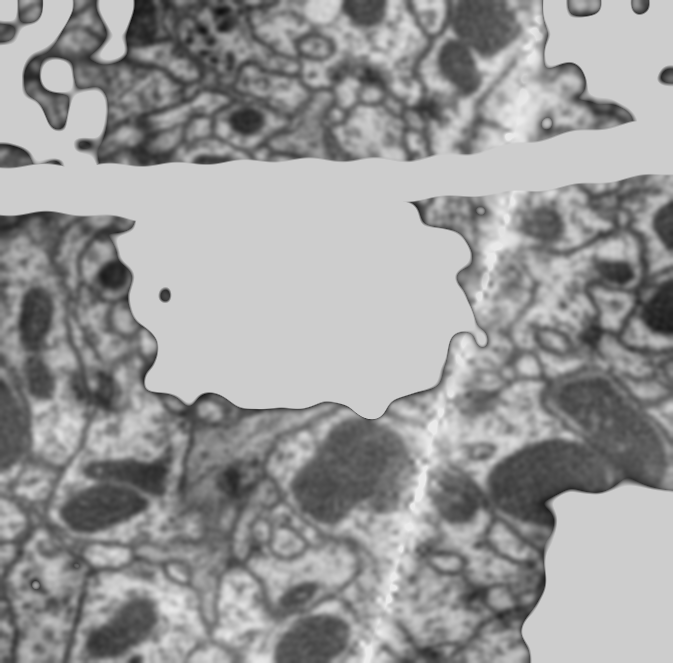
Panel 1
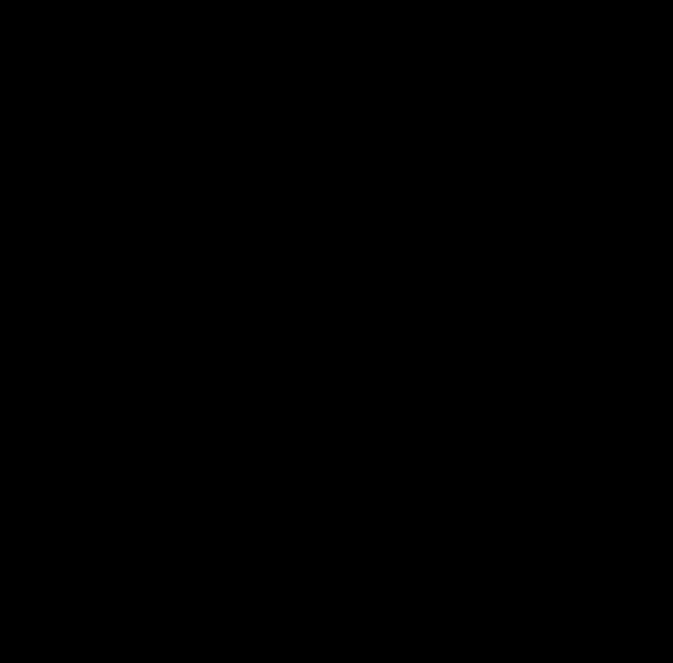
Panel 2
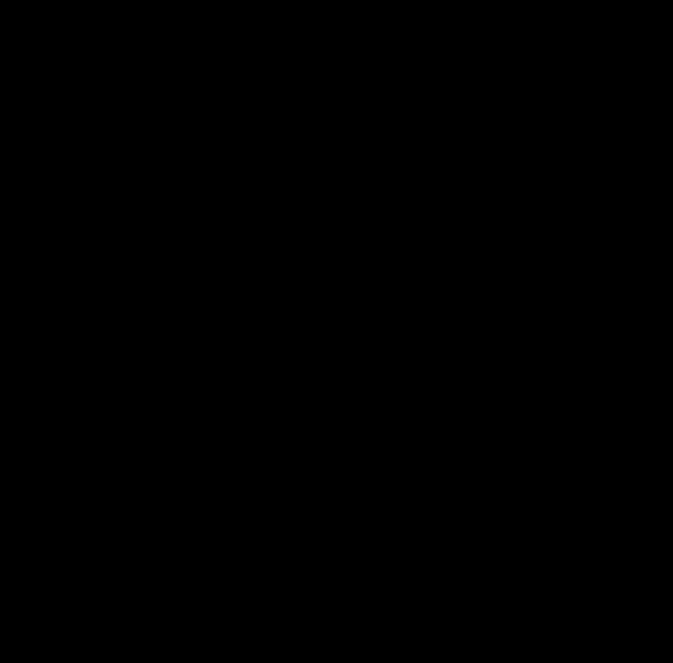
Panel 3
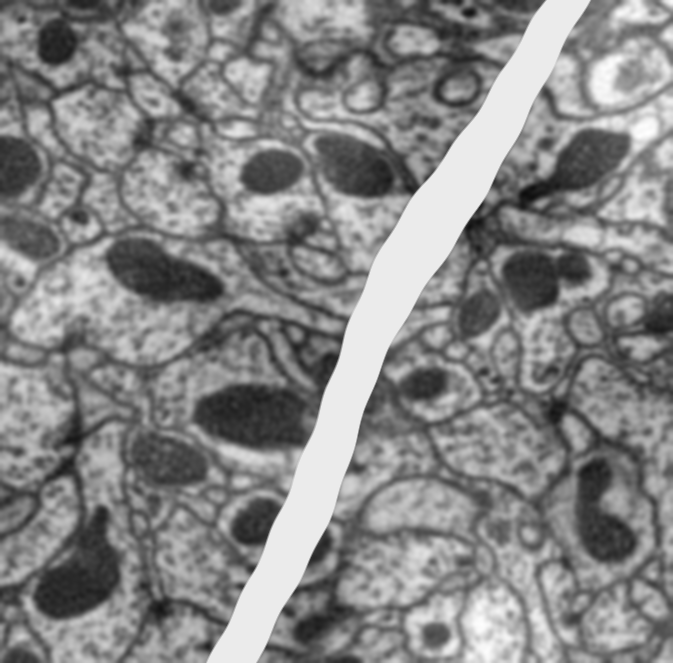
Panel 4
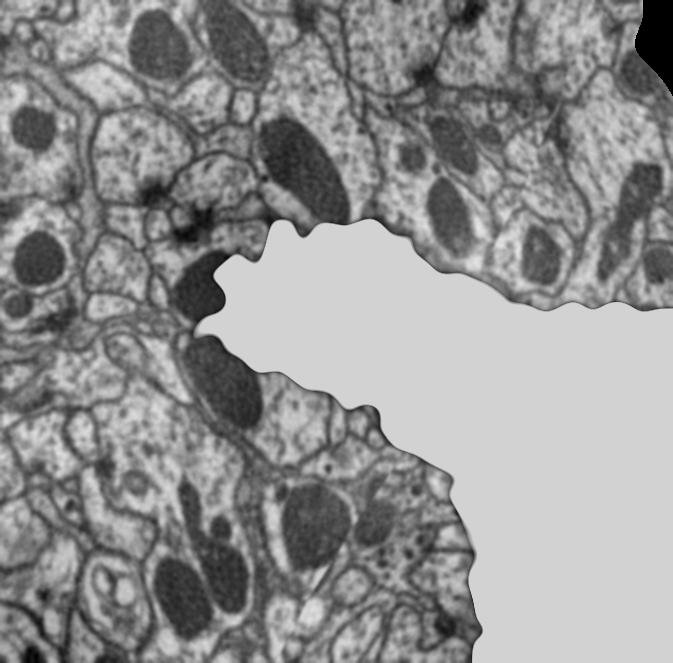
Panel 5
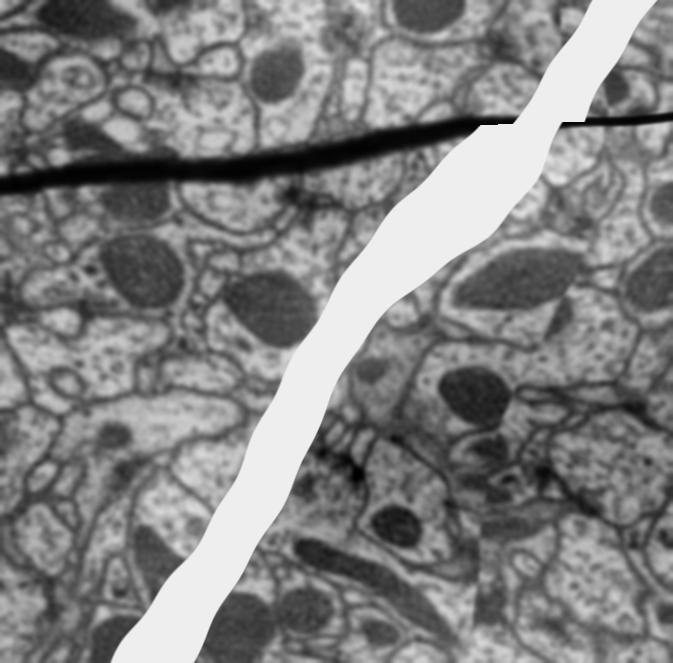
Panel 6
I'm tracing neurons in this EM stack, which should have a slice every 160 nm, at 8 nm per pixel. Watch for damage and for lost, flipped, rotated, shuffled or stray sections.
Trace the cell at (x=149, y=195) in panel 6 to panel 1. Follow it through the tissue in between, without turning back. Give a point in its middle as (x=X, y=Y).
(x=563, y=304)

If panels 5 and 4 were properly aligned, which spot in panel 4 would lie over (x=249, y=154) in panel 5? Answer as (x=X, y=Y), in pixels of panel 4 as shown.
(x=132, y=221)

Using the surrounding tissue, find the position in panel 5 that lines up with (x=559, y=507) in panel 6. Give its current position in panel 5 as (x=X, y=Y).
(x=440, y=81)

